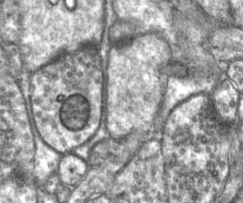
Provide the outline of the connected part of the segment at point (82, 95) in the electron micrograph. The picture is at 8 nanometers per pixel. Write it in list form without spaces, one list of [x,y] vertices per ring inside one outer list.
[[[98,46],[64,53],[30,75],[31,107],[44,142],[64,154],[88,141],[101,119],[103,71]]]

